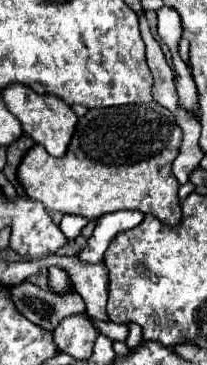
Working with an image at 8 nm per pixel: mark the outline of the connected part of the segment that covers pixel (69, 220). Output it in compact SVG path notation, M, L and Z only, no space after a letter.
M63 215L59 229L61 229L61 231L67 235L67 239L75 239L75 237L79 237L81 229L83 229L87 223L89 223L89 221L87 221L87 219L83 219L83 217L75 217L75 215Z

